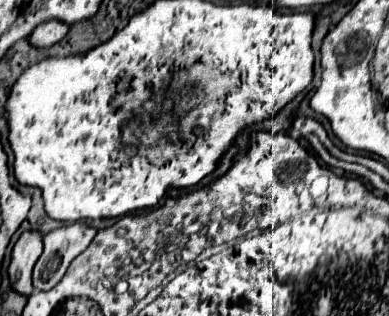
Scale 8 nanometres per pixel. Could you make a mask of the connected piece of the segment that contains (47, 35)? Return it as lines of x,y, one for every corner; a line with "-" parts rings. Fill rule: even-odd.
46,20
36,26
36,30
30,34
30,44
32,46
52,46
58,40
62,40
68,32
68,24
60,20

